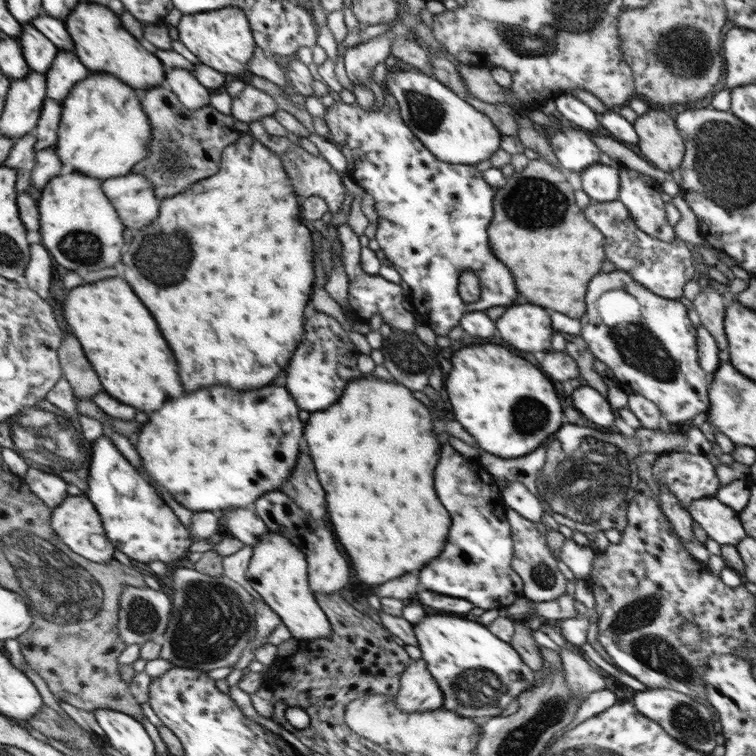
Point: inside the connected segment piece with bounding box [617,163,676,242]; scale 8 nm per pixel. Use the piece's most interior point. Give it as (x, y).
(641, 195)

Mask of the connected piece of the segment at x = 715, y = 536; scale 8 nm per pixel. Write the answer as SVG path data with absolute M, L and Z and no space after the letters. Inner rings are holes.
M714 497L695 500L685 510L692 521L707 533L707 537L720 546L735 546L746 536L738 520L738 513Z

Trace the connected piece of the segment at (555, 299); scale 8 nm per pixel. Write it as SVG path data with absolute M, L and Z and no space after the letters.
M537 158L528 160L521 171L505 177L503 187L495 189L491 246L495 246L499 262L511 266L511 274L515 274L515 282L519 282L519 294L523 294L527 302L579 320L586 314L583 312L585 286L605 260L605 238L573 204L573 188L563 173L559 166Z

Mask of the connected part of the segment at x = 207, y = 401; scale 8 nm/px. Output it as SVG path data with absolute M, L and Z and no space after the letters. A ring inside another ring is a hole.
M223 386L167 402L139 432L137 452L145 474L185 509L222 512L252 507L263 492L283 487L295 469L303 424L283 386L235 392ZM185 458L185 460L183 460Z

